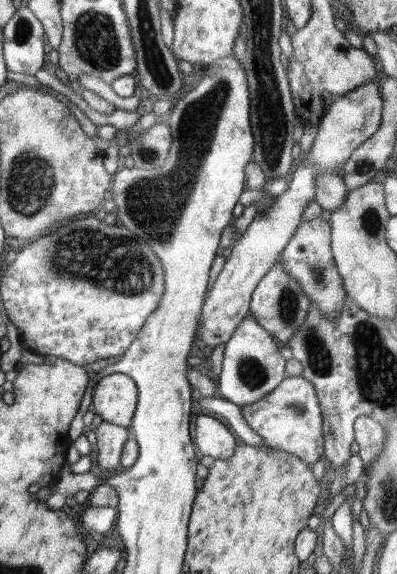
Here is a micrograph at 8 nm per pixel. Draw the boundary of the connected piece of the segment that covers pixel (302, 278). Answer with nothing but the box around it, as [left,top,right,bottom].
[280,217,346,317]

